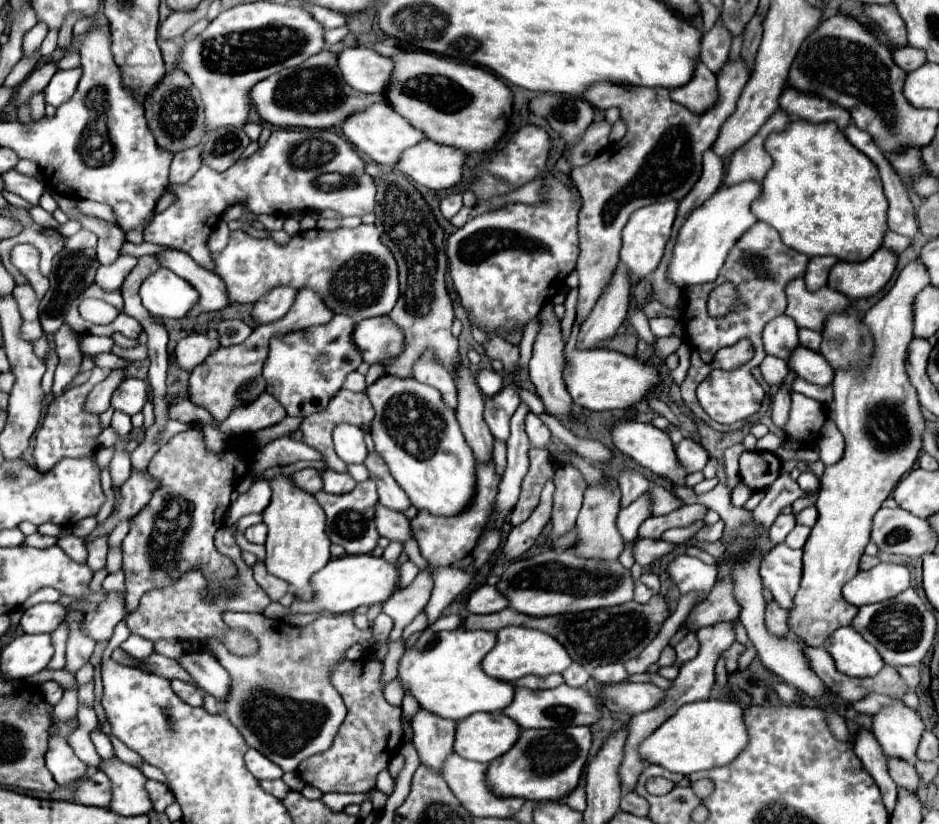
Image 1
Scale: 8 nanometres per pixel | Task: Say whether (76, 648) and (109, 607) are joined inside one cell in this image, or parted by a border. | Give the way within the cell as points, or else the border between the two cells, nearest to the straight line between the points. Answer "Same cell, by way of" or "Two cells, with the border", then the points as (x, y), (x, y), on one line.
Two cells, with the border (84, 614), (84, 620), (82, 620), (82, 634), (88, 635), (90, 638), (94, 639), (94, 642), (96, 642)

